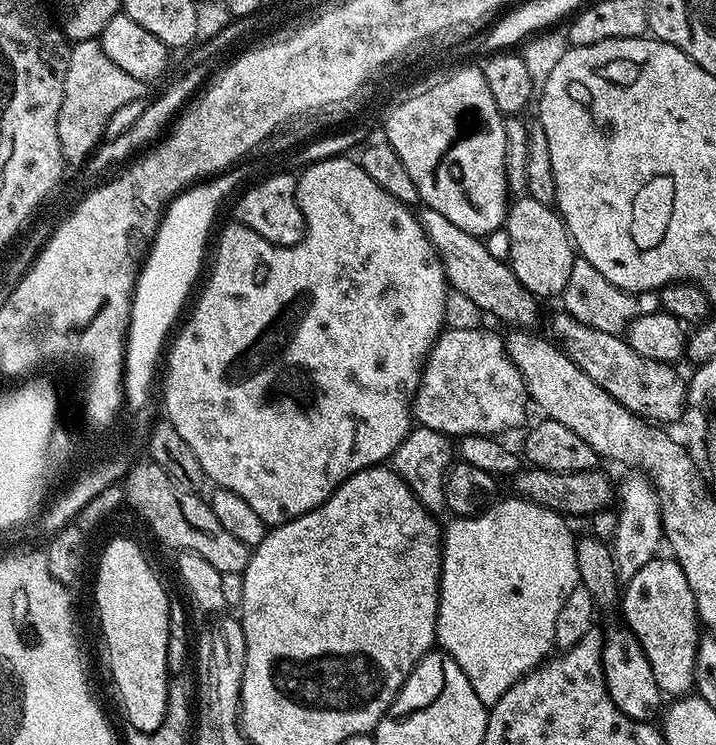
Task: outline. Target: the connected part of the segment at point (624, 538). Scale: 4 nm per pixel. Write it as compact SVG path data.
M639 470L627 473L621 484L618 484L618 526L610 541L612 557L616 563L616 574L621 581L631 582L634 574L646 566L646 562L657 559L656 552L662 548L664 540L664 519L660 513L660 499L652 481Z

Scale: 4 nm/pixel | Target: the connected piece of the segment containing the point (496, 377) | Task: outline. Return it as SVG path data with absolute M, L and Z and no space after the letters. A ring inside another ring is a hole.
M483 327L475 328L474 330L454 330L448 328L441 331L440 337L436 340L436 345L428 351L428 359L424 361L424 370L420 374L420 385L416 391L416 398L412 402L412 415L415 423L422 428L430 430L438 430L444 436L449 438L459 438L461 436L490 436L493 438L499 437L500 432L504 432L507 428L516 428L524 420L524 400L526 404L526 389L524 379L518 370L518 366L511 358L508 357L508 346L503 335L495 336L492 332L484 332Z

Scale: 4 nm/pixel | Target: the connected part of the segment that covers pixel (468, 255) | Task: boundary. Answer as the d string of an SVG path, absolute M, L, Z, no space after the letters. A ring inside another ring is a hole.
M424 206L418 212L421 226L426 230L434 250L440 255L444 273L452 292L461 292L478 306L481 313L498 316L508 326L519 326L528 330L536 320L537 297L527 292L518 282L516 275L505 261L490 258L490 250L486 250L483 239L474 234L466 234L466 230L458 230L454 222L446 222L446 217L438 214L438 210Z

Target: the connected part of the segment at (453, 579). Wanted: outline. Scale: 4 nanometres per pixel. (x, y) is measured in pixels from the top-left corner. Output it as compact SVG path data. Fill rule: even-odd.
M497 499L475 516L453 519L453 524L442 532L444 557L440 567L436 644L462 666L462 674L470 678L474 694L486 706L496 704L514 682L545 663L556 643L554 622L558 622L566 598L580 584L577 537L572 536L568 525L571 523L553 508L538 506L533 500L511 499Z

